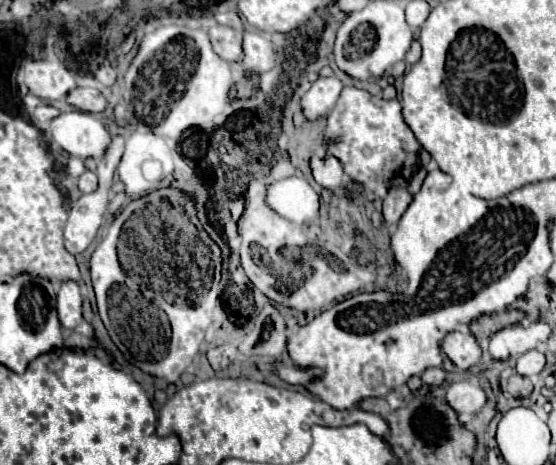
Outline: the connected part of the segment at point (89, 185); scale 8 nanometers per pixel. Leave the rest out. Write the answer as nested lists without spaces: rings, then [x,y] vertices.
[[[84,171],[84,173],[80,175],[78,187],[80,187],[82,193],[92,193],[92,191],[96,191],[96,187],[98,187],[98,177],[96,177],[96,173]]]

